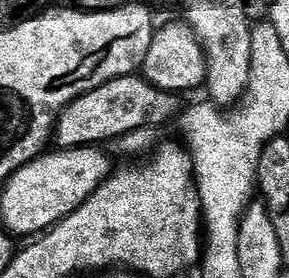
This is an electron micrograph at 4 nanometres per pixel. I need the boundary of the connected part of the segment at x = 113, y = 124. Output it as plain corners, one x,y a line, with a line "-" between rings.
143,76
119,77
89,93
83,93
61,109
54,122
55,148
82,149
96,147
99,141
121,139
128,132
147,130
148,125
164,125
172,116
181,112
181,98
175,93
167,93
154,87

